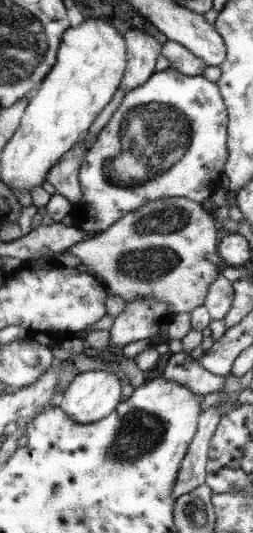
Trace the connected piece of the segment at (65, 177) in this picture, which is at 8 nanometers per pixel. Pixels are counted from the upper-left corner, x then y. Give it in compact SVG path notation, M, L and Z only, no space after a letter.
M79 138L59 160L47 170L43 180L49 182L57 194L64 196L72 206L80 200L78 172L84 153L88 150L82 138Z

